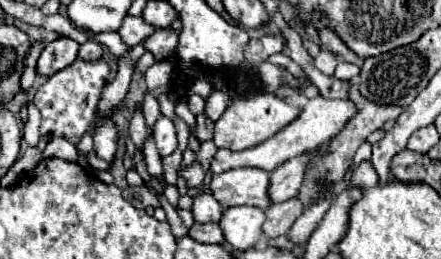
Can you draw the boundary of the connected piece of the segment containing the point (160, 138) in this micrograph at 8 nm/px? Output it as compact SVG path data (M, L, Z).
M160 115L156 125L154 125L154 139L156 139L156 147L158 147L158 153L162 157L174 153L176 145L178 145L178 139L176 139L176 129L174 129L174 123Z

